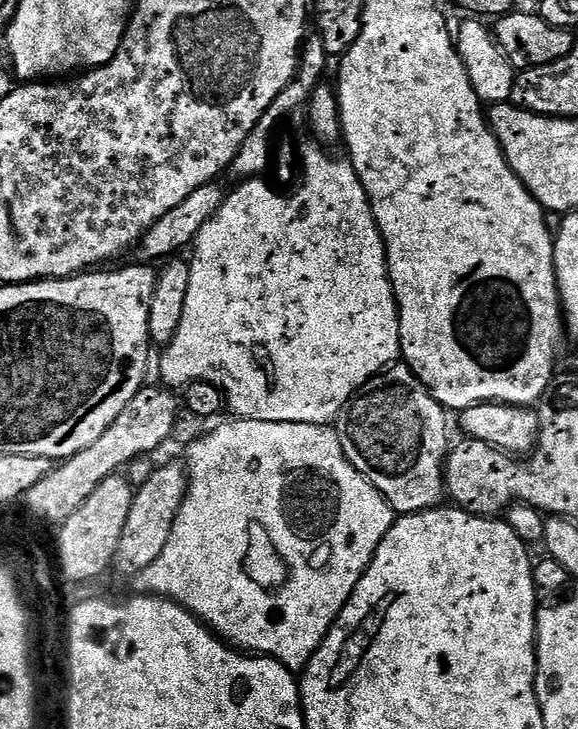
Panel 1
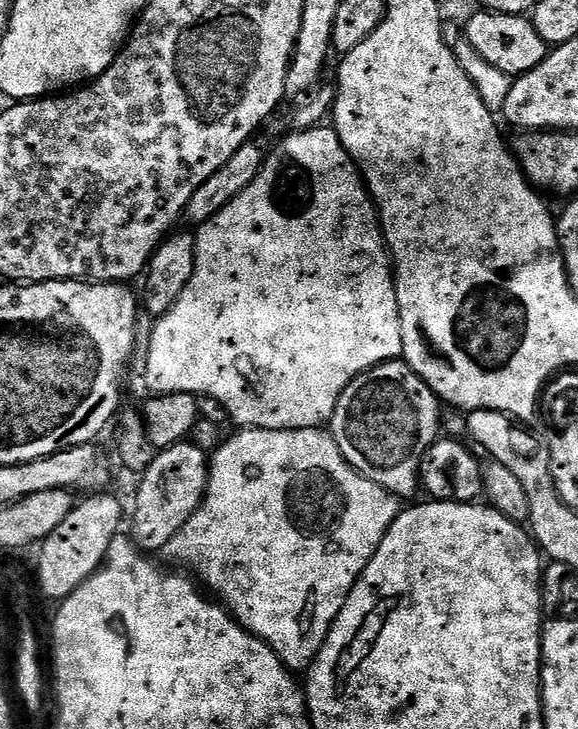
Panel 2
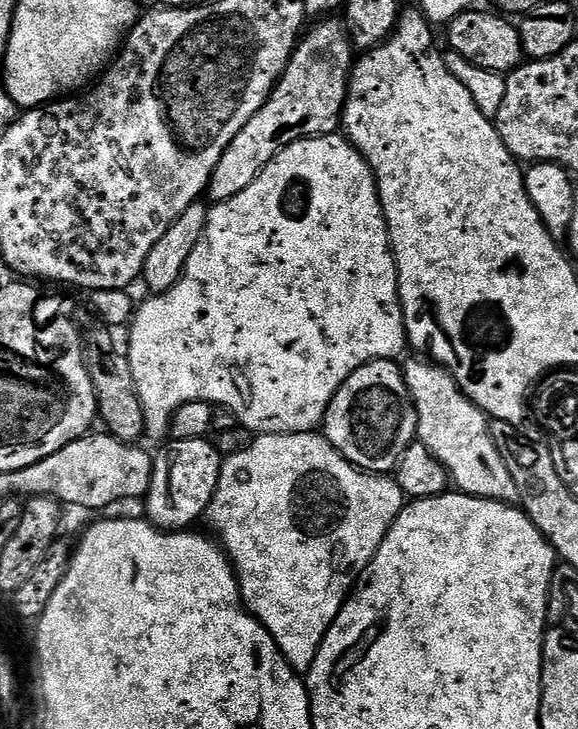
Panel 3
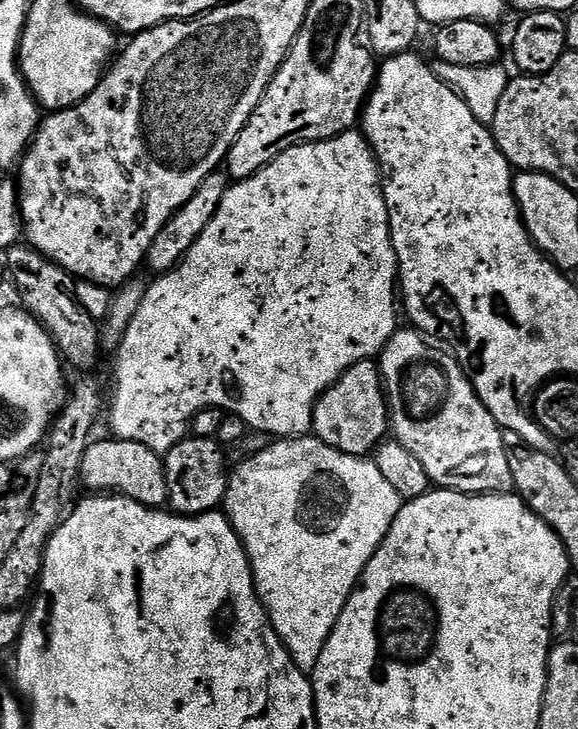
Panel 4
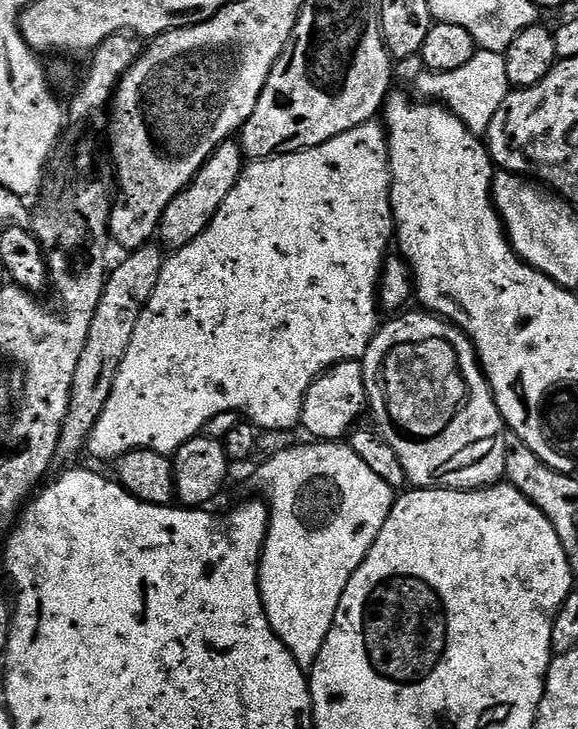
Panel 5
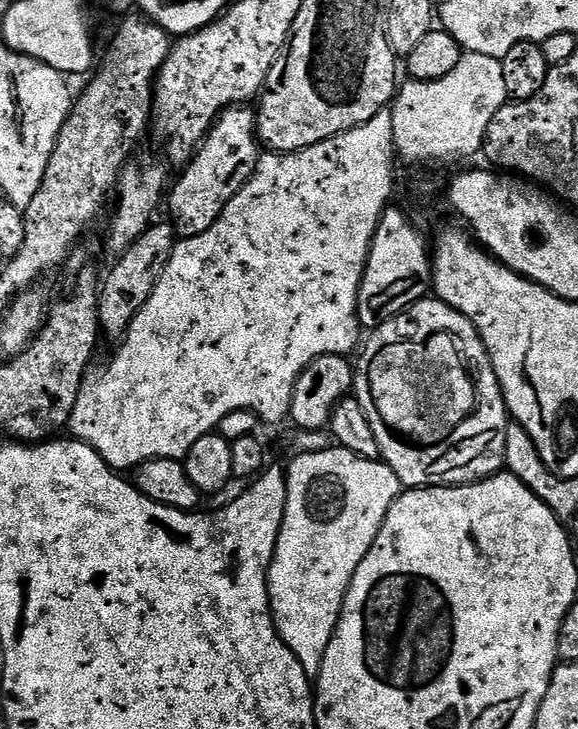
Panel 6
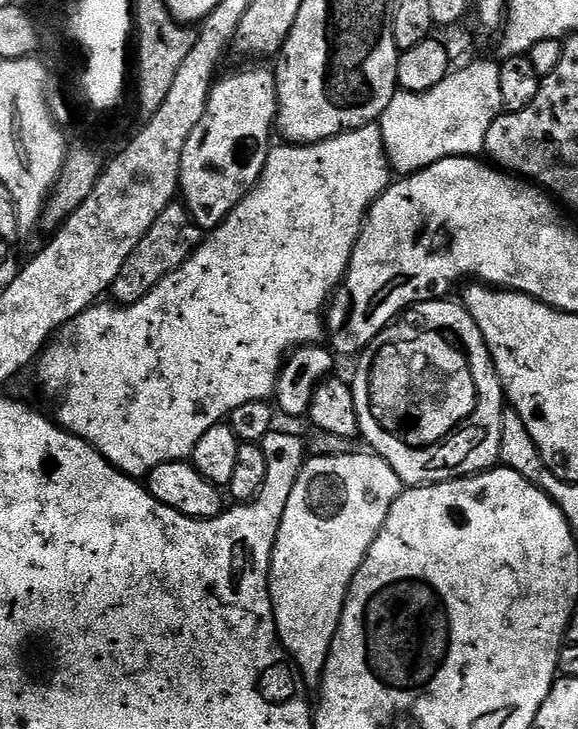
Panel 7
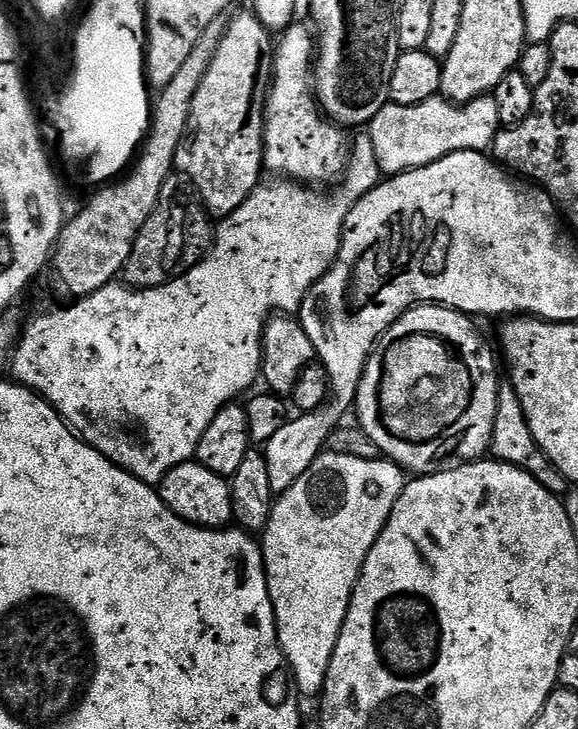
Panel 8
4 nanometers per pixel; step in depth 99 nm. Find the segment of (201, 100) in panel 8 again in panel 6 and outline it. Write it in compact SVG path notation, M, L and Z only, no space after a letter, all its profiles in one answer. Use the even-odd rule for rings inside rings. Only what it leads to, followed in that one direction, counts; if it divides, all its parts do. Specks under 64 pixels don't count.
M248 106L226 109L196 149L192 161L183 165L181 172L184 173L177 178L176 185L174 180L167 193L166 208L168 204L168 212L172 215L170 223L177 237L197 236L210 230L210 226L218 222L222 210L226 210L230 198L234 198L234 194L238 194L252 177L261 155L262 145L256 138L255 111Z

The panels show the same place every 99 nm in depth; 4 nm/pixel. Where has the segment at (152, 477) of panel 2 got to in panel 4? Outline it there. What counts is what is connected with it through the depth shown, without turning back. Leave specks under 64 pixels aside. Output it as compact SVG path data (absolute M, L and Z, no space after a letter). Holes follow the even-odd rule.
M185 438L164 456L164 469L168 483L167 507L177 516L201 516L204 512L219 509L224 502L224 495L228 489L230 463L224 457L225 449L212 438Z

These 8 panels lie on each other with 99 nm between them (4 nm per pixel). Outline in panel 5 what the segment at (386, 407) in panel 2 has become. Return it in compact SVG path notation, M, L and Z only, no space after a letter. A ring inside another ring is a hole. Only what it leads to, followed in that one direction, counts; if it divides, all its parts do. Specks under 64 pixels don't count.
M347 360L320 373L304 399L300 424L316 442L340 442L357 427L360 415L368 408L364 385L364 365L360 360Z

